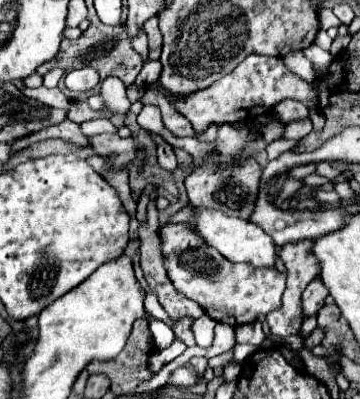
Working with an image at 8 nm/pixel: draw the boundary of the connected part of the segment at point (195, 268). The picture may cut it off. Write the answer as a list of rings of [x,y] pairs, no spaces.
[[[186,223],[164,225],[160,229],[160,237],[164,265],[170,281],[180,293],[196,301],[206,311],[208,317],[238,327],[244,323],[254,323],[262,315],[268,315],[282,307],[286,277],[274,267],[266,271],[250,267],[246,263],[228,261],[214,247],[206,245],[206,241],[194,231],[194,227]]]

